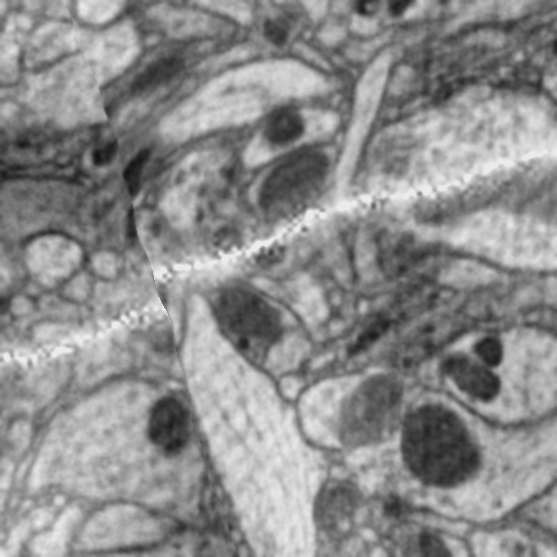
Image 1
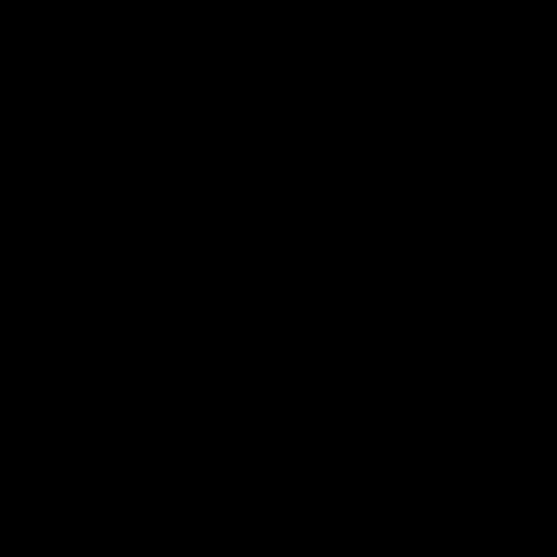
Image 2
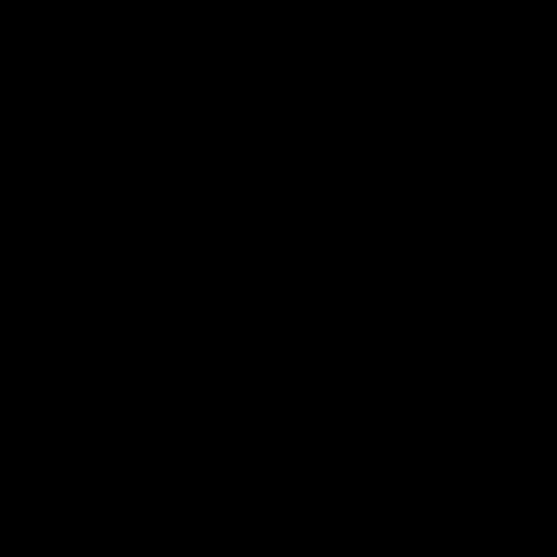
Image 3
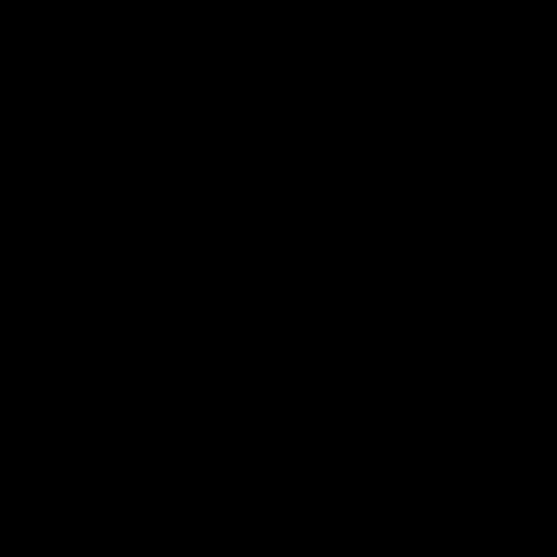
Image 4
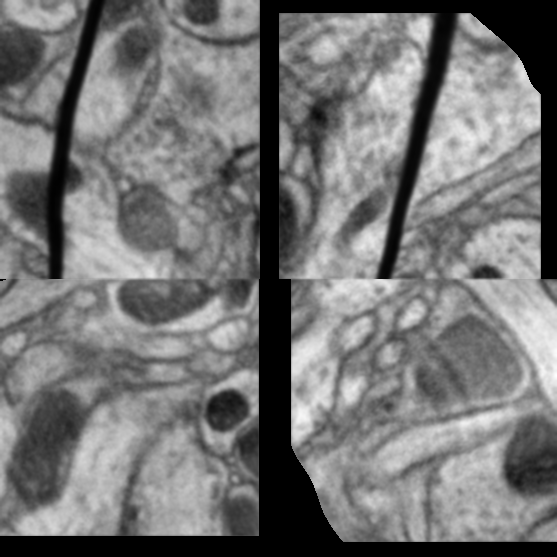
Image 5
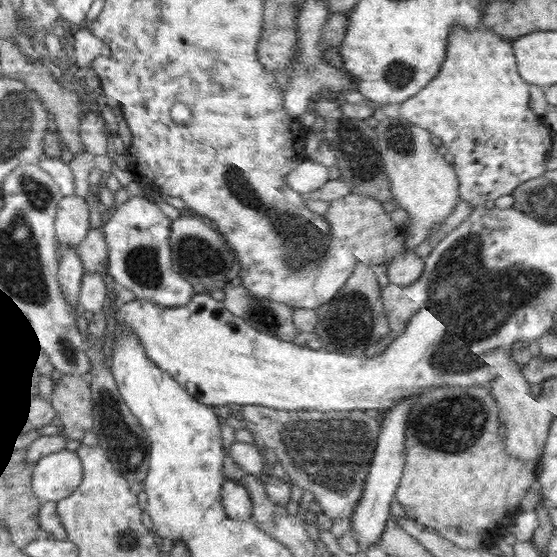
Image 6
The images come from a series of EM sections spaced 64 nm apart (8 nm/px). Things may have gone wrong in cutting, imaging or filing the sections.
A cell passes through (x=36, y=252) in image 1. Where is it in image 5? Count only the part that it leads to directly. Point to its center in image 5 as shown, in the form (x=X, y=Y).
(x=353, y=336)

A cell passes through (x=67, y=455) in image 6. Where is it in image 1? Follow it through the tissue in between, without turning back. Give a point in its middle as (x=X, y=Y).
(x=99, y=6)

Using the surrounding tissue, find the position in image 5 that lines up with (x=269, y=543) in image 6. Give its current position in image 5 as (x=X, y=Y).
(x=333, y=382)

